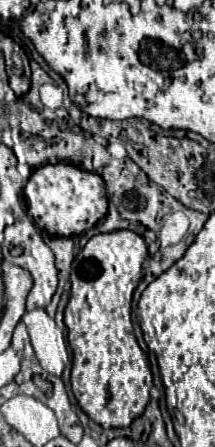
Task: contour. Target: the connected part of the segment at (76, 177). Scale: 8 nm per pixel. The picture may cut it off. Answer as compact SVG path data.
M70 163L42 165L32 171L24 187L26 209L34 217L34 223L50 235L70 237L90 229L106 215L108 199L104 191L104 179L86 169L78 169Z

